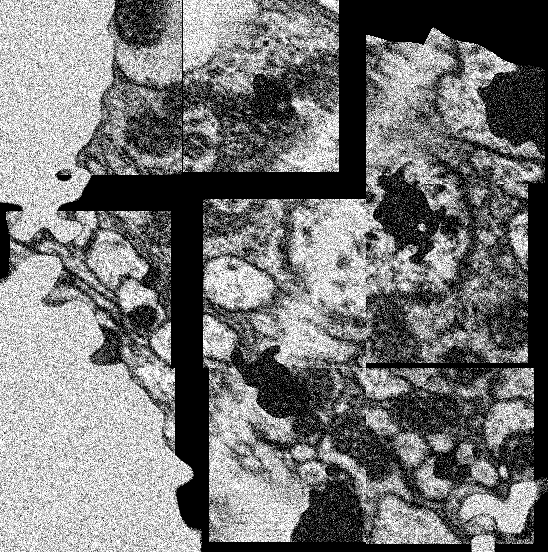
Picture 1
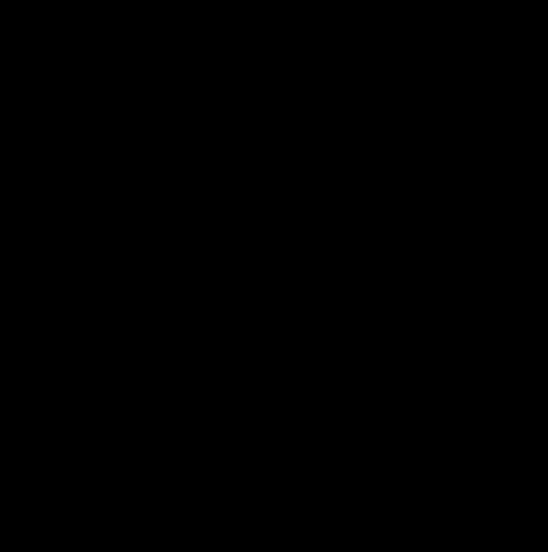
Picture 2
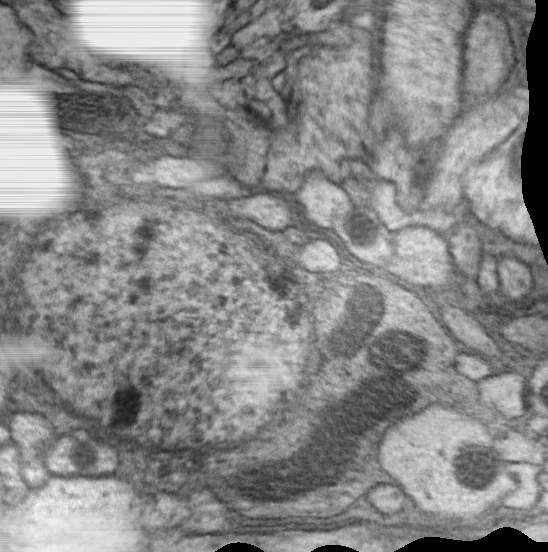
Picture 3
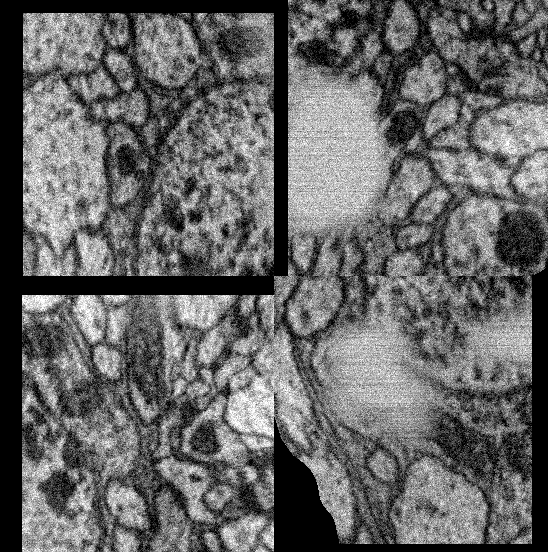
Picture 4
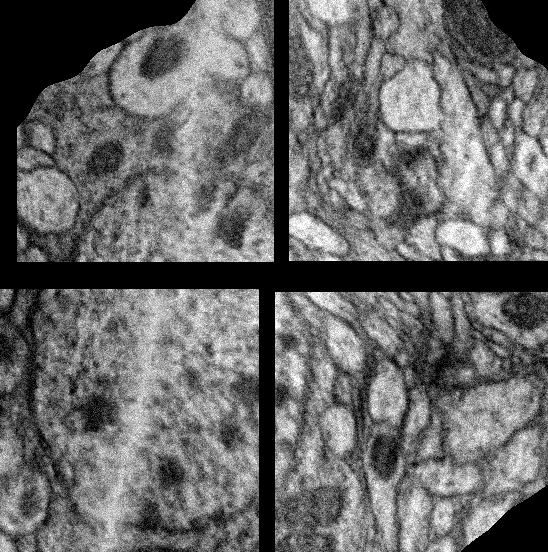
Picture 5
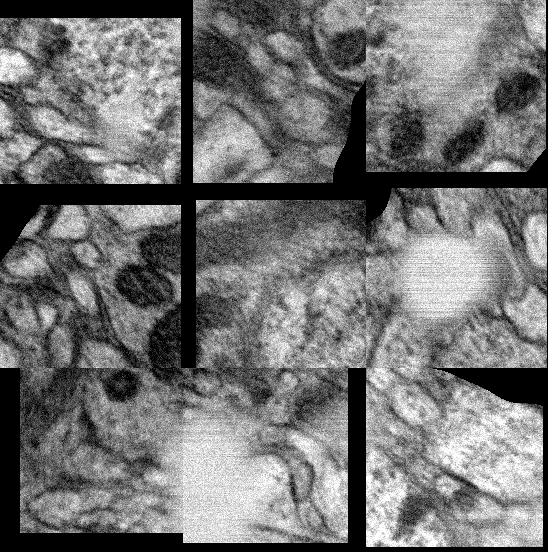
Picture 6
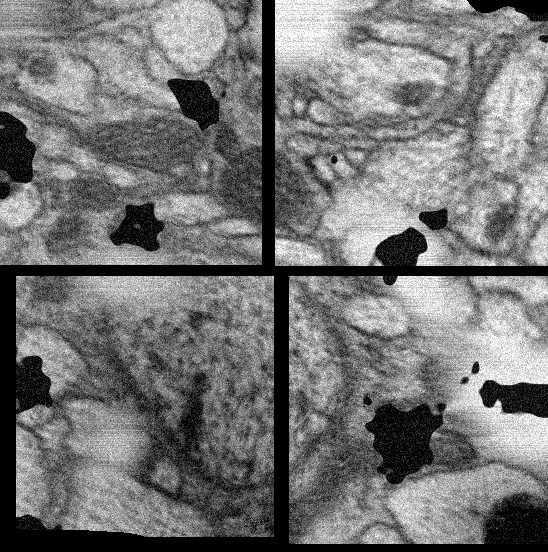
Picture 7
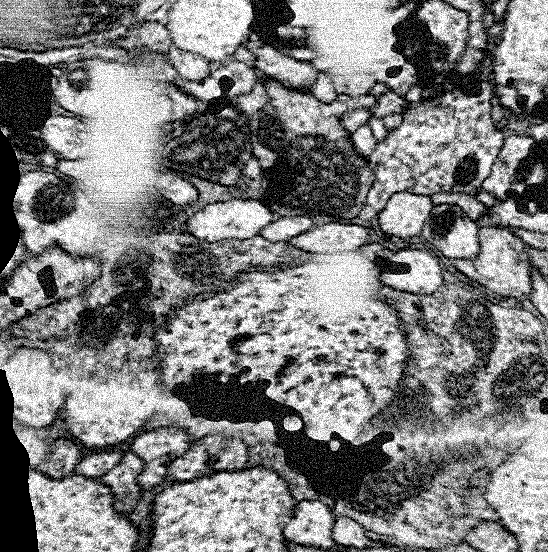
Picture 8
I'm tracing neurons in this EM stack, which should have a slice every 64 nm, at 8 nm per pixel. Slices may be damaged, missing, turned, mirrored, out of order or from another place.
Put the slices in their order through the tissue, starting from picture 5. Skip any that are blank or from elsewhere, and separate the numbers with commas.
5, 4, 3, 6, 7, 8, 1

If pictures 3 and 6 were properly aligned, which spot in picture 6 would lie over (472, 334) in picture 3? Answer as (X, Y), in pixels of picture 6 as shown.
(78, 280)

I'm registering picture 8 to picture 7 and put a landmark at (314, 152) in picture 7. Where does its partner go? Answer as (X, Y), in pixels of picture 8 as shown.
(356, 126)

